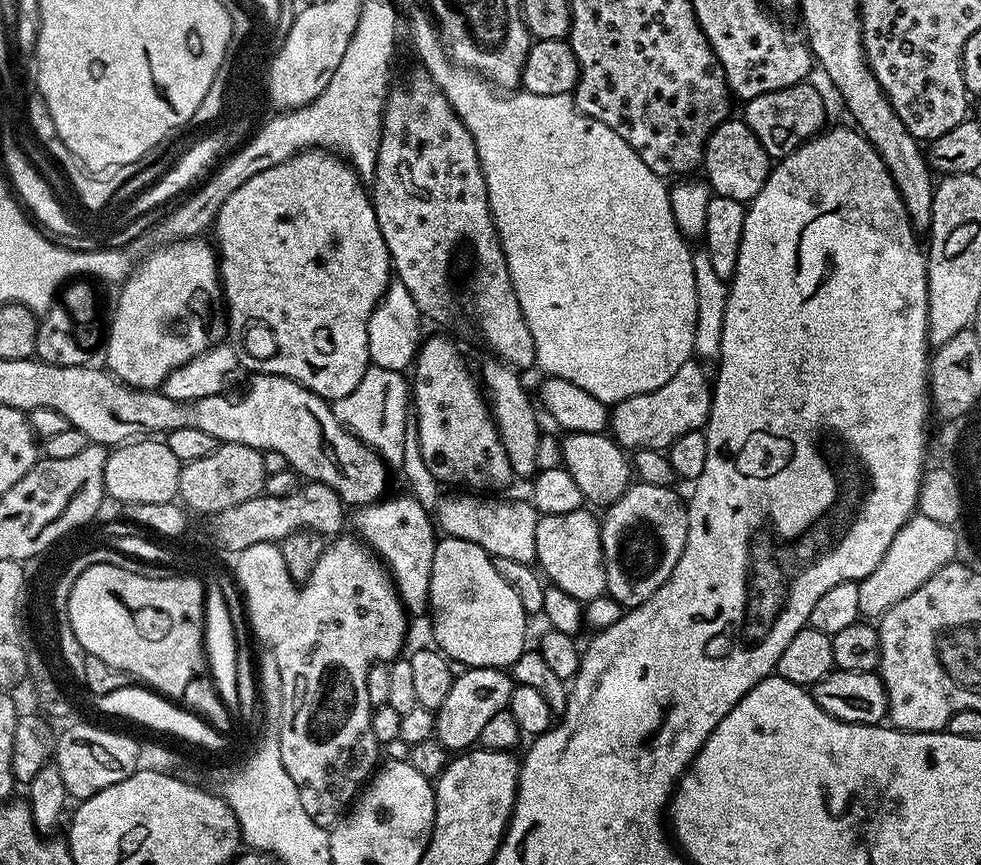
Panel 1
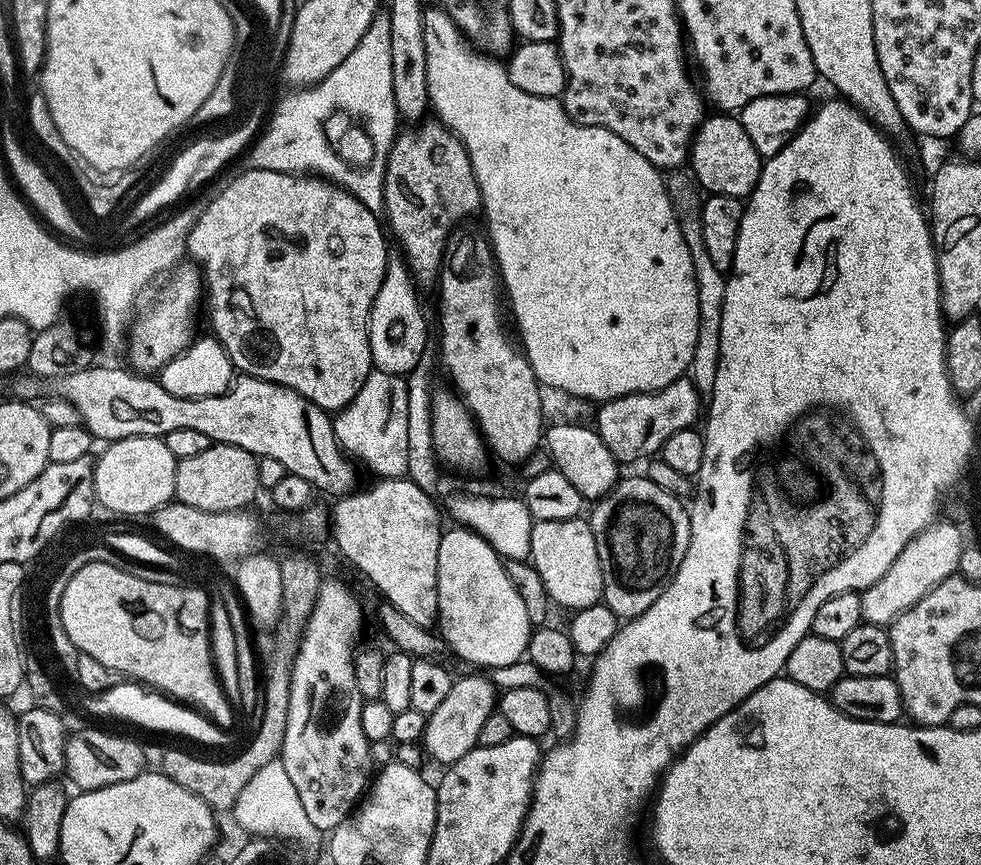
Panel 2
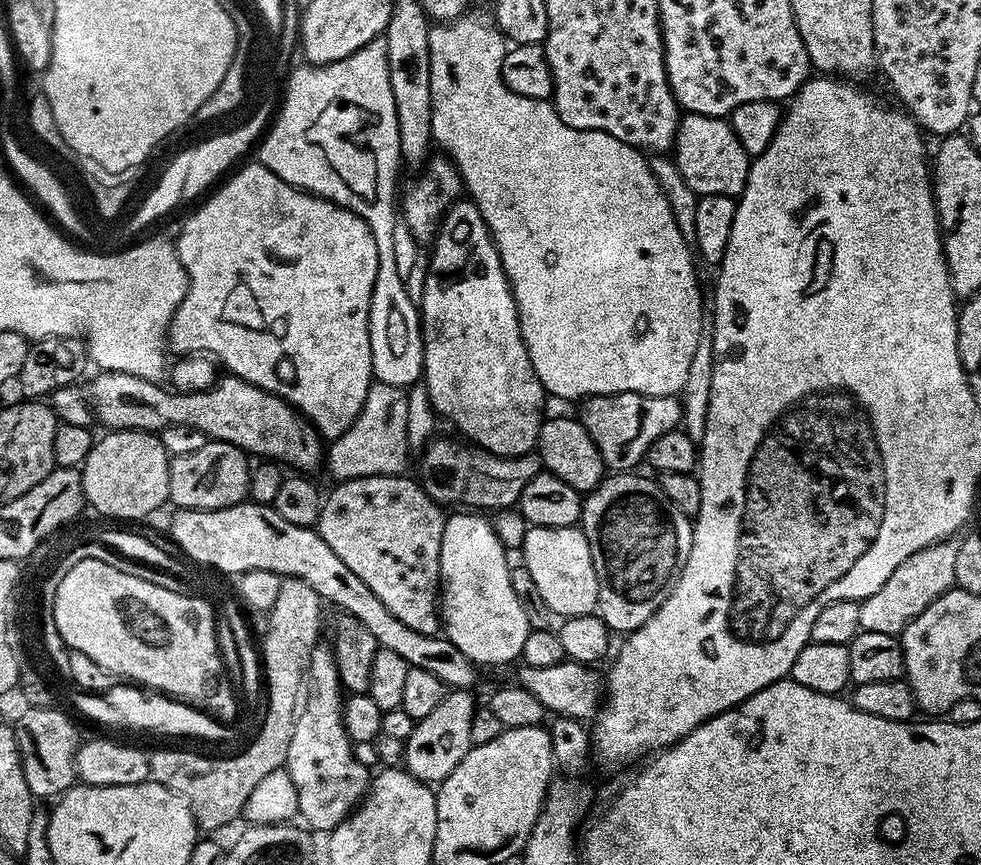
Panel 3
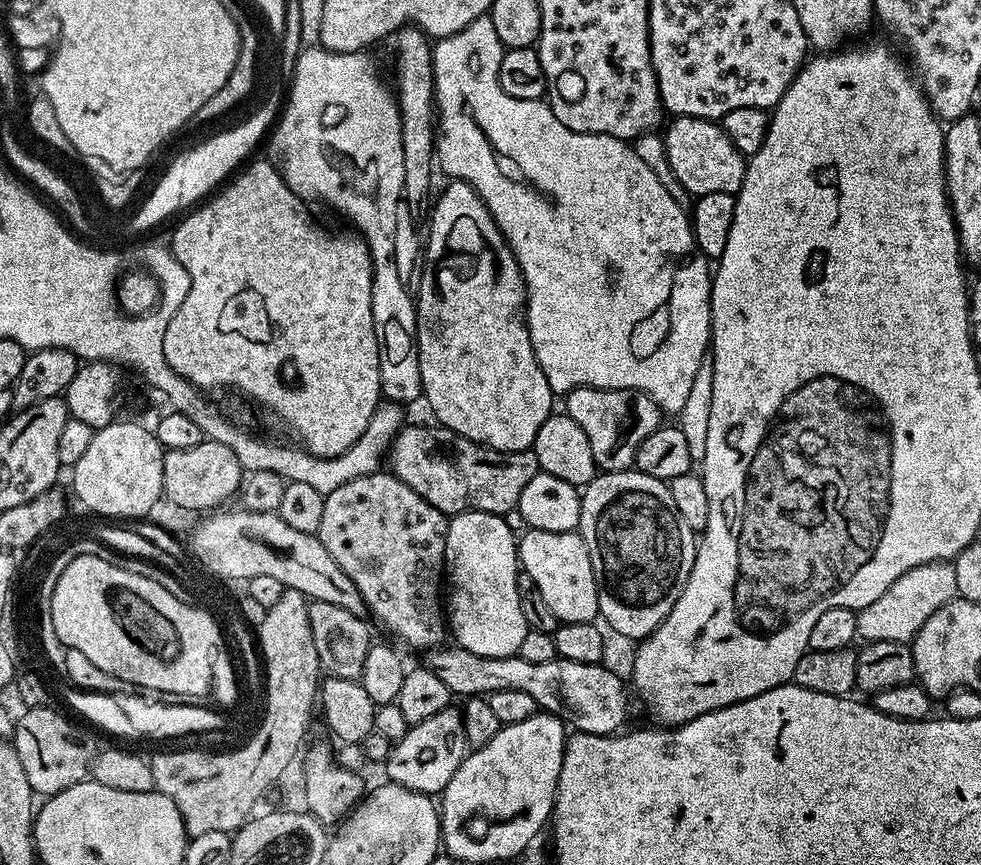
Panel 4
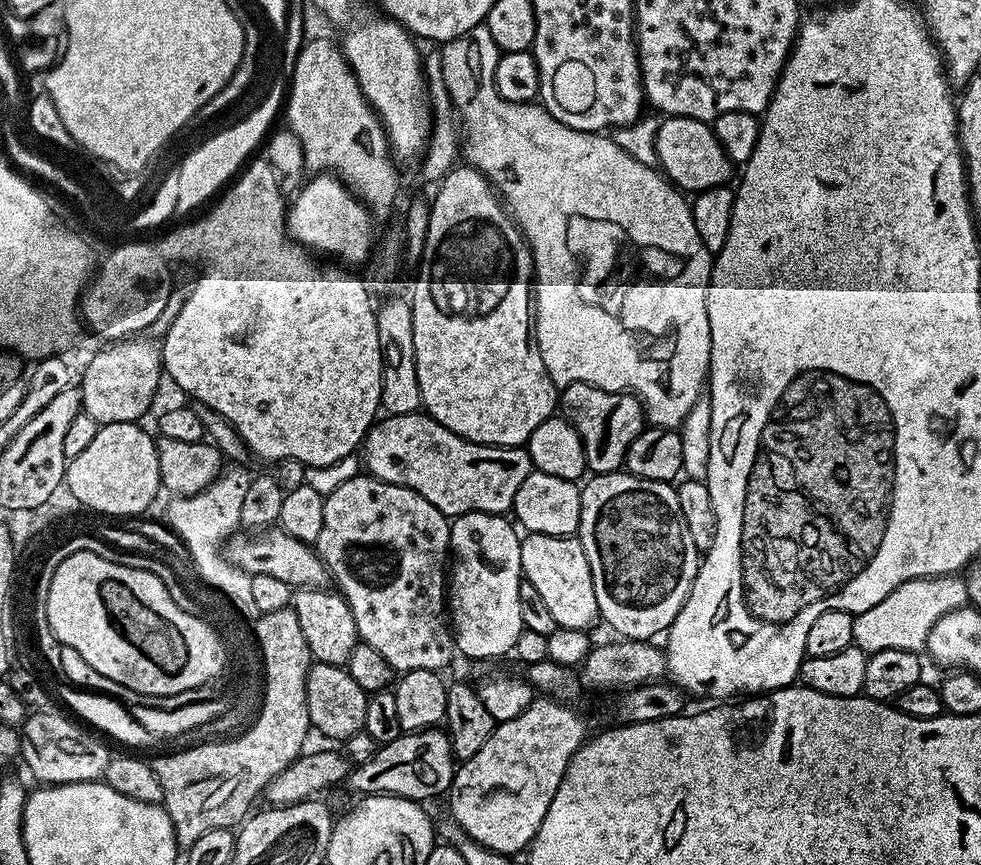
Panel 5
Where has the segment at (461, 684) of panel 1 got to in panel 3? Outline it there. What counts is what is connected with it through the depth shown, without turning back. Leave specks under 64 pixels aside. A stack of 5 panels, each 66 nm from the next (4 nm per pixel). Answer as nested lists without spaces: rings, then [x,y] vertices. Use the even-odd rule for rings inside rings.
[[[468,690],[449,691],[431,714],[415,721],[410,738],[404,741],[403,767],[416,780],[445,780],[454,766],[458,766],[458,762],[462,762],[462,758],[474,746],[470,738],[470,724],[474,722],[478,701],[472,694]]]

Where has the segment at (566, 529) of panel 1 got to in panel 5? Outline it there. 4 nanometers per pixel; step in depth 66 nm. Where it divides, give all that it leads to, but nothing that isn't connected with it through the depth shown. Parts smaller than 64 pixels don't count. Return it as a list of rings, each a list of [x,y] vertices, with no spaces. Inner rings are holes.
[[[527,533],[521,539],[522,550],[522,576],[523,579],[538,590],[546,607],[550,609],[550,615],[554,618],[557,628],[569,628],[570,630],[588,630],[592,623],[600,620],[598,610],[598,598],[594,598],[594,578],[590,574],[590,562],[586,562],[586,550],[582,550],[582,542],[575,535],[551,536],[550,534]]]

